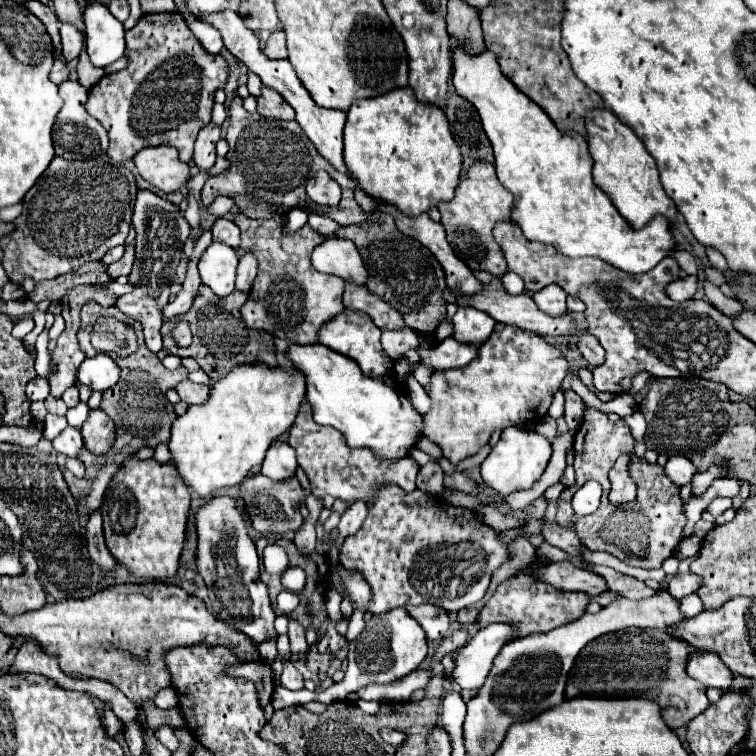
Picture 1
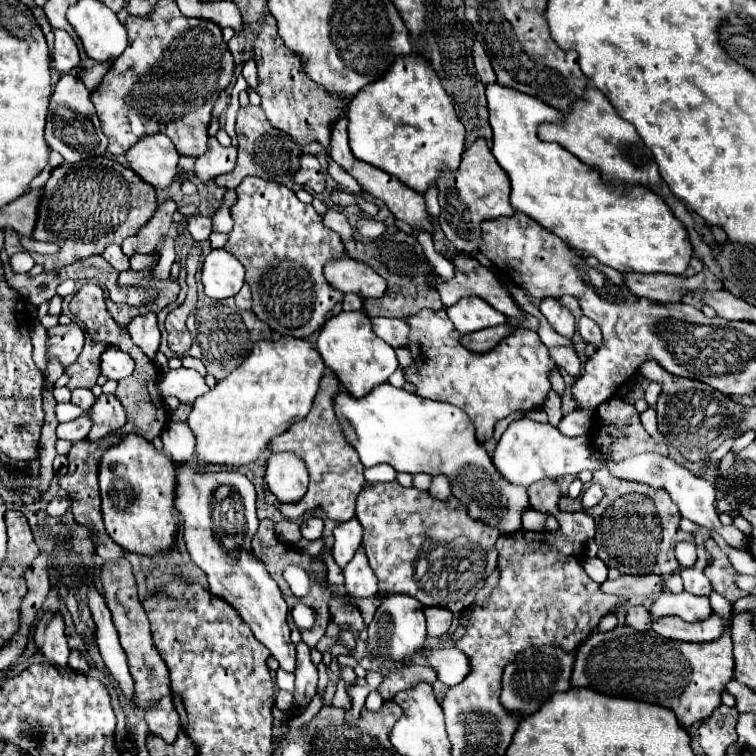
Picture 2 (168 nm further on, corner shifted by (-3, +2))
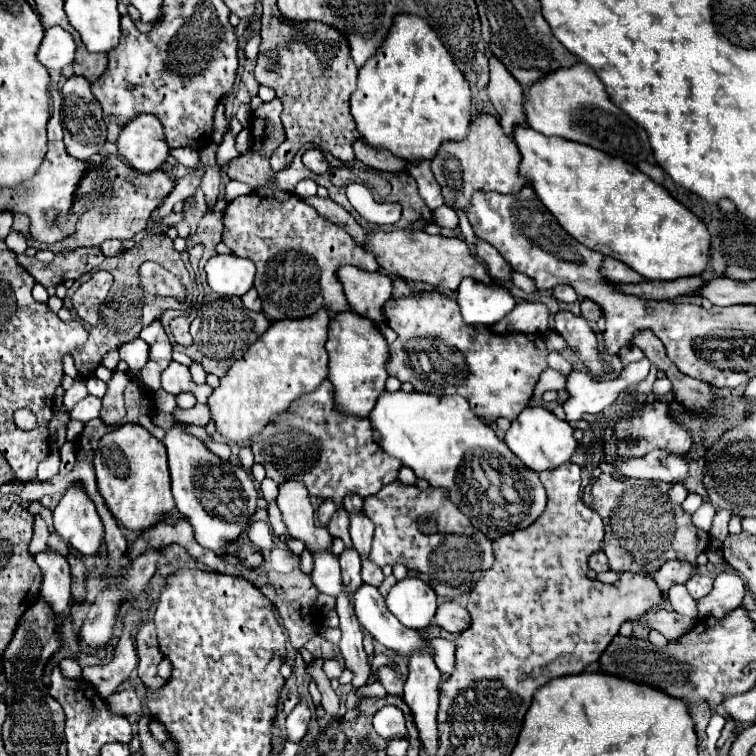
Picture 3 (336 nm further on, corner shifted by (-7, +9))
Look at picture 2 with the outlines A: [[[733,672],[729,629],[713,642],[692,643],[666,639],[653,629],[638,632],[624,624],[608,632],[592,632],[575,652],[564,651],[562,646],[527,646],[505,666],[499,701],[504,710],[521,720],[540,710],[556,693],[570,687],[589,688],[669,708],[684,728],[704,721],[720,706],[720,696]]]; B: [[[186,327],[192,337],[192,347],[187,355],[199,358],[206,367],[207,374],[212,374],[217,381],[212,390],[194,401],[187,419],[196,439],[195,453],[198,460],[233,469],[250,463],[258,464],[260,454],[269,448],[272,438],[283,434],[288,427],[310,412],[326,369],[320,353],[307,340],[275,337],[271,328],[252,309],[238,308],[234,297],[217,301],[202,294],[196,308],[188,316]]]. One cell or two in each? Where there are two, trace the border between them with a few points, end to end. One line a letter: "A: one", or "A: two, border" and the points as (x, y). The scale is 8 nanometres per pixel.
A: two, border (575, 652), (573, 668), (570, 674), (571, 686)
B: two, border (275, 337), (259, 340), (251, 348), (247, 356), (229, 374), (217, 381)

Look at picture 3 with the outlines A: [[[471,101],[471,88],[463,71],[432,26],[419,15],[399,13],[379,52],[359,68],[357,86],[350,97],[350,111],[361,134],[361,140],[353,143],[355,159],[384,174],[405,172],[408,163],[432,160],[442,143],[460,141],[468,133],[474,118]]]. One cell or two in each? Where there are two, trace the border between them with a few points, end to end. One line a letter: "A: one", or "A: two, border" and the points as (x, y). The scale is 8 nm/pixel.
A: two, border (361, 140), (370, 146), (380, 146), (389, 150), (407, 163)

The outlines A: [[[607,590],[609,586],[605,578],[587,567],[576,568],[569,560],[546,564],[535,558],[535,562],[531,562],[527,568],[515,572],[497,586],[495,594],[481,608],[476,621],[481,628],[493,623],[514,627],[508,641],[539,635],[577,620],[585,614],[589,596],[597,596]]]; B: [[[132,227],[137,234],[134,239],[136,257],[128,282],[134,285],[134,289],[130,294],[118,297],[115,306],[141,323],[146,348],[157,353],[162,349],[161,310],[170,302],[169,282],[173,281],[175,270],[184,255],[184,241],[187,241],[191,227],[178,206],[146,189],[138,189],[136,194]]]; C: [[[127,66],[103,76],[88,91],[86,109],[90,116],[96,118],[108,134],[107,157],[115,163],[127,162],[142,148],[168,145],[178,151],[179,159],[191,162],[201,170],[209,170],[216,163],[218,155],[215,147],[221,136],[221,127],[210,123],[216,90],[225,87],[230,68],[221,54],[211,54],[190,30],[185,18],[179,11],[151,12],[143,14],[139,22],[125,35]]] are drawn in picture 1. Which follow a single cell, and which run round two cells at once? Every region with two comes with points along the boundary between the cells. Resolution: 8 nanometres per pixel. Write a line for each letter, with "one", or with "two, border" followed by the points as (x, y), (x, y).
A: two, border (546, 564), (537, 571), (539, 578), (568, 591), (583, 591), (588, 596)
B: one
C: two, border (210, 123), (207, 123), (197, 133), (193, 145), (192, 159)

